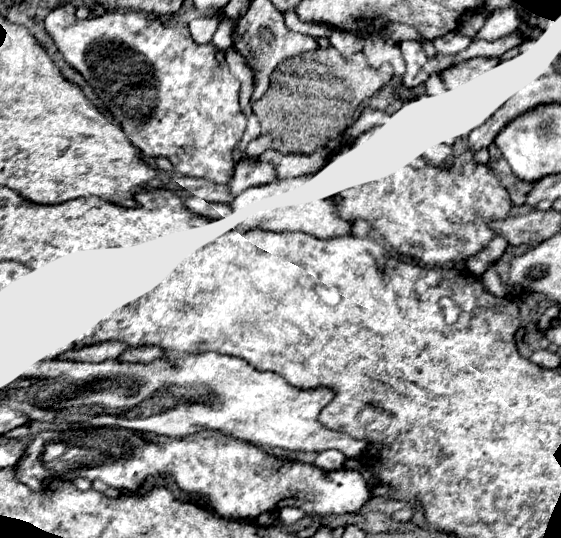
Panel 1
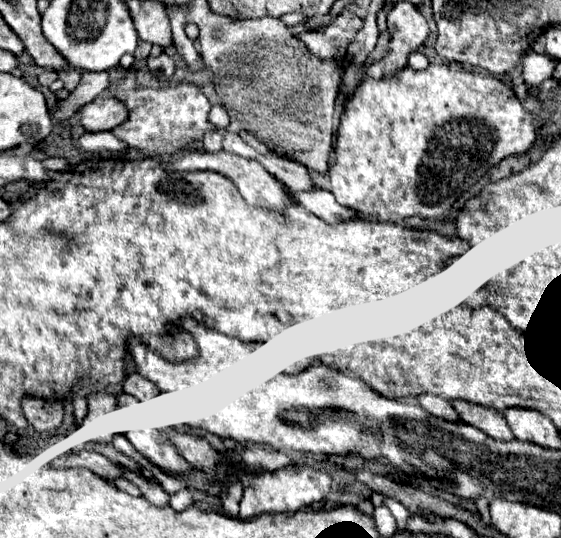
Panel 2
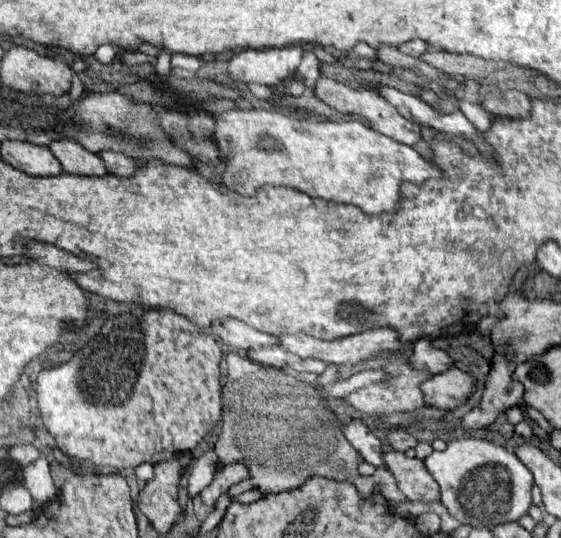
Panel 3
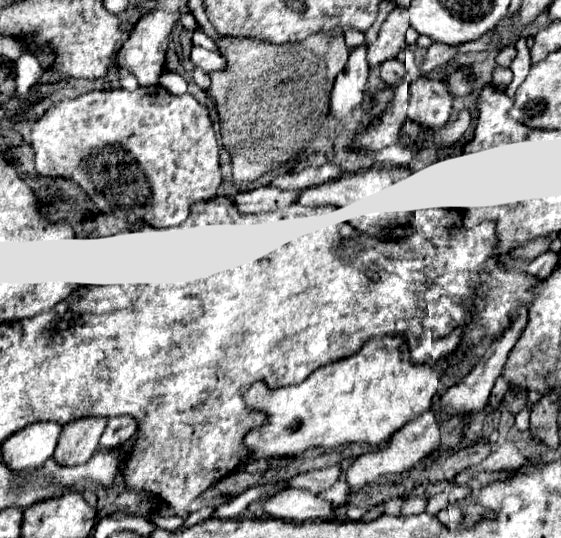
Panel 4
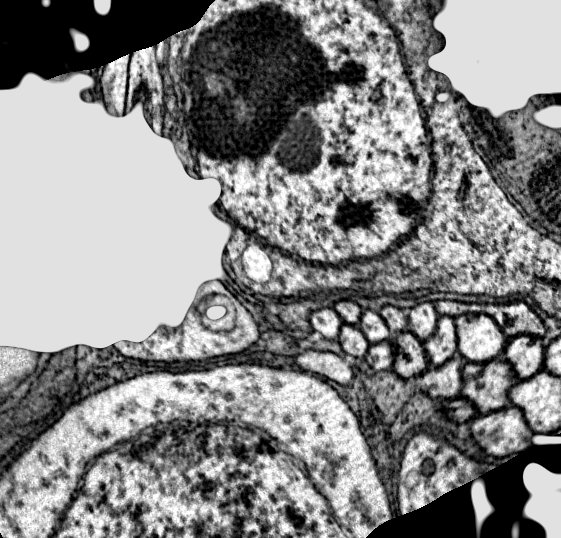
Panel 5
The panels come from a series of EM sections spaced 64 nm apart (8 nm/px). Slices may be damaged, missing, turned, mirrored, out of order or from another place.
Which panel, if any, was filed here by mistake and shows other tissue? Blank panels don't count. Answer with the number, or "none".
5

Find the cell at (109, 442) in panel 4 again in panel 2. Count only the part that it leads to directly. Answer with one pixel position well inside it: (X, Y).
(438, 407)

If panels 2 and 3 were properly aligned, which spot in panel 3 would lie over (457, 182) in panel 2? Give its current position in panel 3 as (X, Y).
(99, 346)

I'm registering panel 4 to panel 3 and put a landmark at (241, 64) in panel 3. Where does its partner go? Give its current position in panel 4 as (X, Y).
(268, 507)

